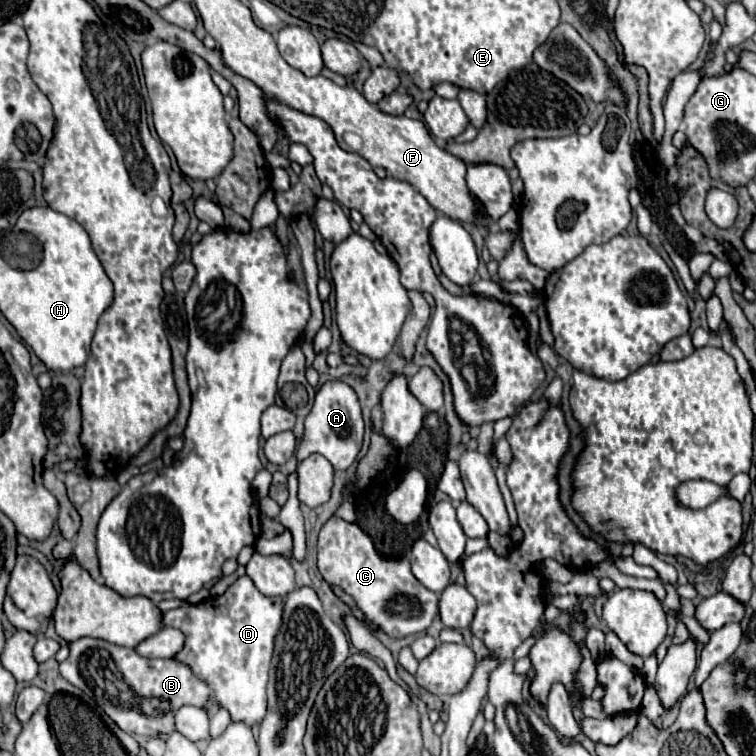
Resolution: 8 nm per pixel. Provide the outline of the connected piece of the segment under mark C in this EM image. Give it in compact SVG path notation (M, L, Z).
M331 517L319 533L319 573L327 583L343 587L353 595L365 617L377 623L389 637L401 639L423 633L437 615L439 595L415 579L409 559L383 559L365 531L339 517Z

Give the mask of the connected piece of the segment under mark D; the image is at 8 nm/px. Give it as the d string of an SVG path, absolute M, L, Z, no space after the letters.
M239 577L223 595L209 597L203 603L165 611L165 625L181 629L187 637L185 651L181 651L181 655L177 655L177 659L181 663L193 667L193 671L197 671L197 675L201 675L213 687L213 699L231 713L233 721L241 719L249 725L255 725L265 717L267 673L269 673L269 663L271 663L271 655L273 655L273 647L275 647L275 637L281 629L283 597L261 595L249 577Z

